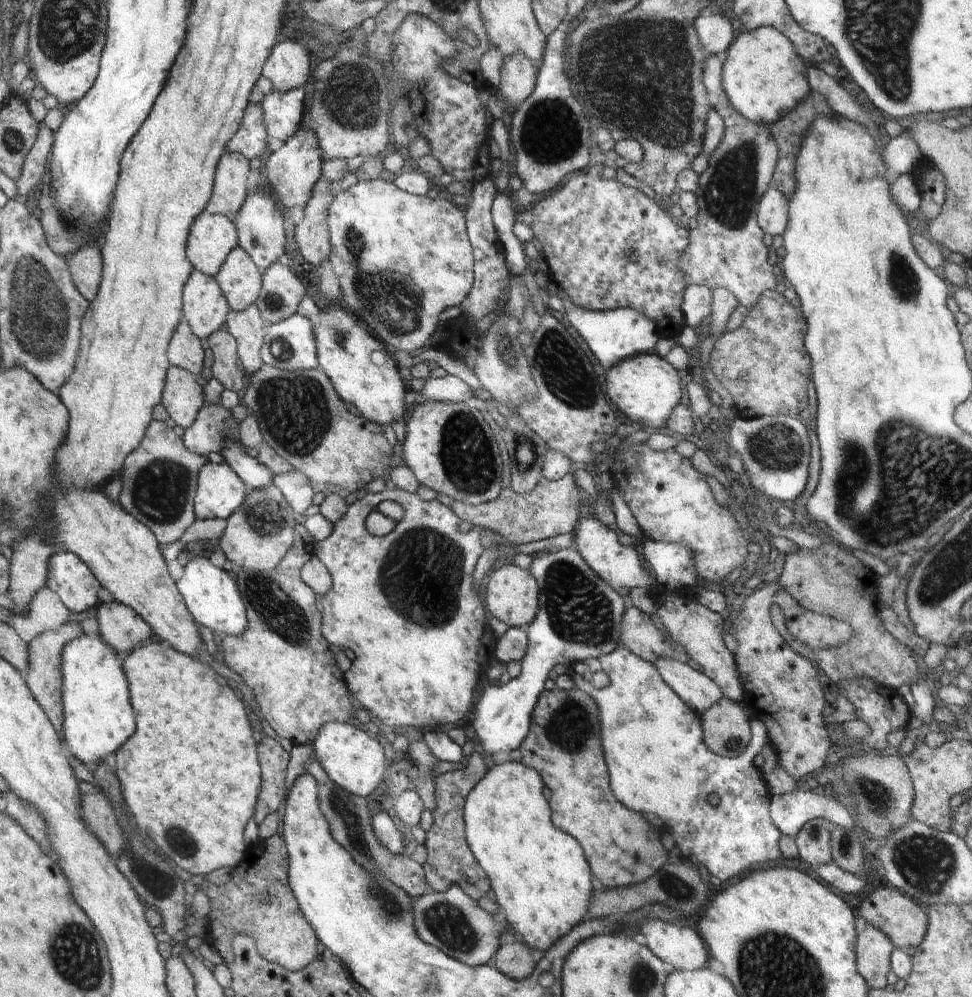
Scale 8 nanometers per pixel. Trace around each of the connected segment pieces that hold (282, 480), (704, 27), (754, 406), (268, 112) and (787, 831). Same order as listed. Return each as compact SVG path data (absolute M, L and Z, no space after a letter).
M293 469L273 475L272 482L282 491L290 508L304 518L304 513L309 506L312 506L312 497L315 494L308 477L303 472Z
M698 15L694 19L694 26L707 56L714 55L724 60L728 47L735 39L731 22L724 16Z
M764 291L757 303L746 311L746 320L742 321L742 324L731 331L726 331L723 335L720 335L714 343L713 349L709 354L709 366L714 371L717 381L731 394L732 406L736 409L736 416L742 418L754 418L764 415L778 416L778 415L790 415L796 417L800 414L800 410L807 406L806 398L808 398L808 384L810 384L810 358L808 358L808 352L804 348L804 336L806 336L806 318L802 318L802 312L800 308L792 306L783 293L774 291Z
M266 77L260 78L250 94L250 102L263 108L264 122L270 138L288 140L301 127L303 87L276 91Z
M794 790L773 795L769 813L781 834L791 837L795 837L810 819L828 817L848 830L854 829L856 822L851 808L840 796L824 796L815 791Z

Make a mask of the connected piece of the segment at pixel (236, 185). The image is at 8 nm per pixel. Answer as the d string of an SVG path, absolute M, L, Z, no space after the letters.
M224 152L218 162L218 186L208 204L210 208L206 208L209 213L223 214L234 220L247 195L249 161L244 155Z

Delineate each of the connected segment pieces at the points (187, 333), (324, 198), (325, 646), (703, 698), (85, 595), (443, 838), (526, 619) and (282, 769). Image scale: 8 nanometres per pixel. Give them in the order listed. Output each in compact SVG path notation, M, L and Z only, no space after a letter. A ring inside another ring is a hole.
M182 318L173 334L169 346L170 364L174 367L186 369L198 376L204 362L204 350L200 346L200 339L190 328L187 320Z
M321 176L312 189L310 200L306 203L304 209L304 217L299 224L295 226L295 238L298 248L304 257L304 260L314 266L327 264L326 261L331 253L331 242L329 226L327 223L327 212L329 204L334 198L334 194L330 191L329 181Z
M301 520L295 524L295 537L290 550L274 568L267 571L236 568L233 577L245 605L248 626L240 636L226 635L219 647L225 664L232 672L244 678L244 684L246 684L244 687L254 699L258 700L262 714L272 726L272 730L282 737L288 746L312 744L323 724L330 721L347 723L352 715L350 713L352 710L351 692L337 663L337 653L340 648L330 644L324 638L321 631L319 598L300 576L302 566L314 556L315 547L316 541L310 536L304 521ZM288 630L294 636L292 642L286 638Z
M658 657L658 661L652 664L664 682L698 714L726 697L719 684L691 663Z
M56 551L48 564L49 574L45 584L72 612L84 612L98 604L101 581L80 558L70 551Z
M473 753L462 768L446 771L435 783L436 808L432 811L433 824L426 832L423 842L427 850L427 859L422 866L422 873L432 890L443 893L450 887L459 886L468 896L478 901L491 892L491 882L483 868L478 864L465 837L463 804L468 793L486 774L487 768L480 754Z
M512 561L499 563L488 578L486 585L487 608L491 615L502 620L509 627L528 626L537 616L539 609L539 588L529 570L522 569Z
M268 735L263 736L260 743L257 744L258 758L261 768L261 787L257 796L255 806L254 822L259 825L267 814L276 813L278 806L282 804L282 800L287 798L286 784L286 765L288 764L290 755L288 747L282 747L280 742Z

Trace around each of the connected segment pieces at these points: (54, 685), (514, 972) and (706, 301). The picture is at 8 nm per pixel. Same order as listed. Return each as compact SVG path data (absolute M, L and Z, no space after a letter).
M66 622L61 624L55 631L46 631L33 638L28 645L27 671L24 679L28 682L29 688L33 691L38 704L48 714L57 731L62 734L64 727L64 704L63 704L63 674L62 674L62 652L68 642L76 639L78 635L84 634L80 624Z
M521 941L502 944L491 963L507 977L522 980L534 972L537 958L533 953L527 944Z
M704 285L686 286L681 304L686 325L696 328L701 320L710 316L713 299L711 291Z

